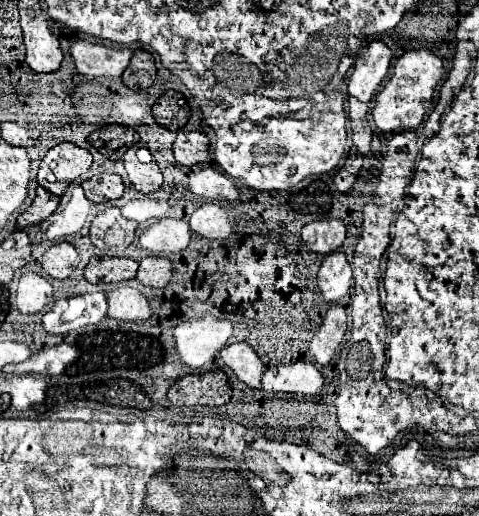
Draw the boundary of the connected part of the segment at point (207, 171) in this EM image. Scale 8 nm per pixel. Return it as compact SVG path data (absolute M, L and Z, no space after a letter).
M212 166L196 172L190 178L190 190L210 200L230 200L230 202L236 200L240 194L240 188L236 186L236 182Z

